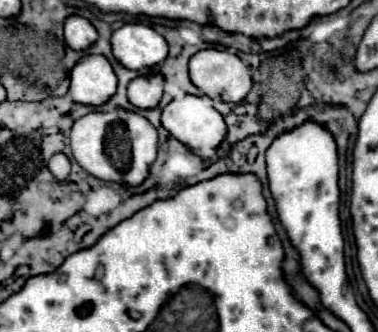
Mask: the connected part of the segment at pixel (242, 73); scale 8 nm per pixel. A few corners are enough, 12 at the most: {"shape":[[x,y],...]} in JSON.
{"shape":[[220,49],[190,57],[192,83],[216,101],[252,89],[246,63]]}

